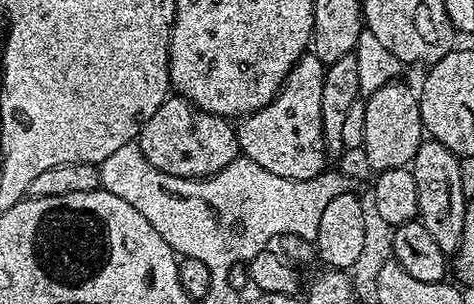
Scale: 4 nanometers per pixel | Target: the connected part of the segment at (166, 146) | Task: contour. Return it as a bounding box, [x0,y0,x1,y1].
[138,95,241,177]

